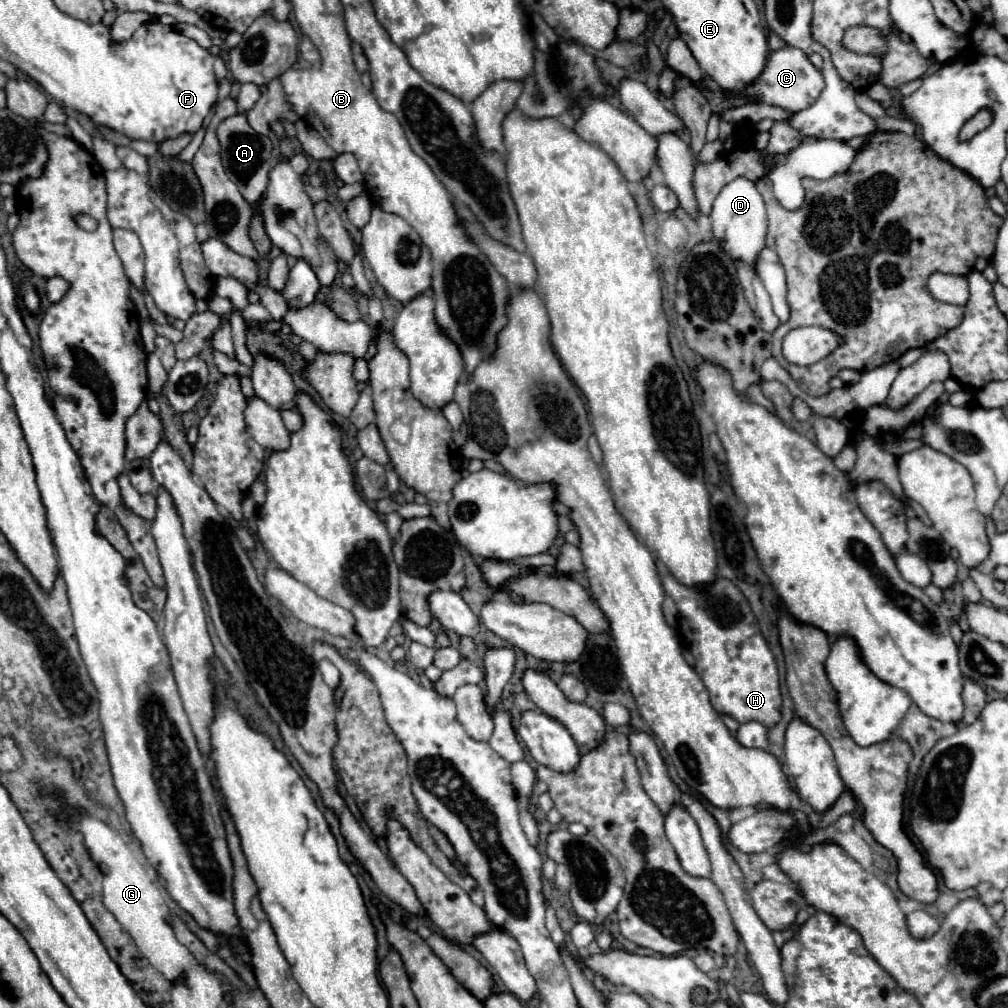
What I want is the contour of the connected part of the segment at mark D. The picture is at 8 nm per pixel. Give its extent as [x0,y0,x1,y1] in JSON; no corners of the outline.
[710,177,768,265]

